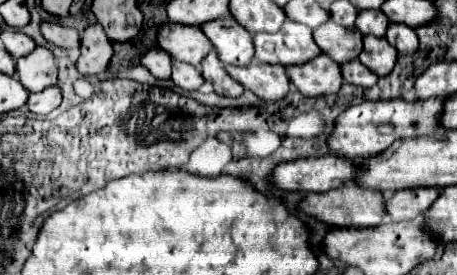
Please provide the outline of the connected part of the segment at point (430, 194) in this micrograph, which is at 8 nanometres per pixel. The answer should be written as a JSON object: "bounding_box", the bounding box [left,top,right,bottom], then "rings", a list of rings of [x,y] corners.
{"bounding_box":[384,189,440,221],"rings":[[[402,189],[402,193],[390,193],[384,201],[386,215],[392,221],[412,221],[426,213],[438,193],[440,189]]]}

